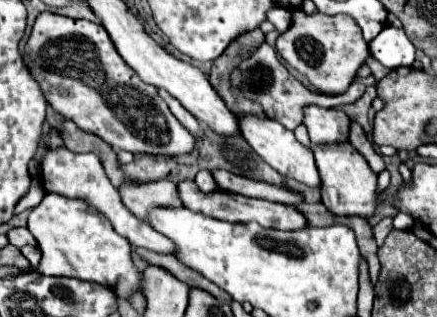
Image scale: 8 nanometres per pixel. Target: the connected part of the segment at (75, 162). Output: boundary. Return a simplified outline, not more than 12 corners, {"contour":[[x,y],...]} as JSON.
{"contour":[[46,149],[48,193],[86,199],[132,245],[174,253],[174,243],[124,207],[94,153]]}

